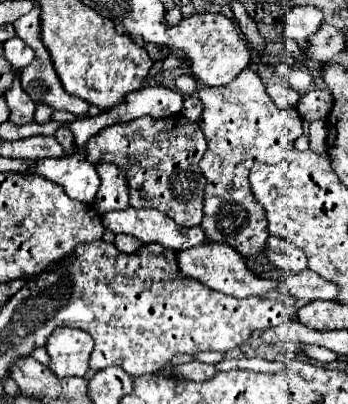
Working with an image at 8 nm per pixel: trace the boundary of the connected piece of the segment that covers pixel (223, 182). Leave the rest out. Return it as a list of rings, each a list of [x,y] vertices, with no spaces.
[[[242,70],[228,86],[220,88],[206,88],[198,92],[198,98],[204,104],[204,114],[198,120],[206,142],[208,150],[204,158],[200,160],[202,174],[206,176],[206,190],[204,190],[204,218],[202,218],[202,230],[206,234],[208,242],[218,242],[218,244],[228,244],[234,250],[238,250],[244,258],[256,258],[264,252],[266,238],[268,234],[268,220],[264,214],[264,208],[254,200],[250,192],[250,182],[248,174],[254,162],[262,164],[278,164],[286,160],[286,154],[294,148],[294,140],[304,132],[302,130],[302,118],[294,108],[280,110],[270,94],[266,94],[266,86],[258,78],[256,72],[252,70]]]

